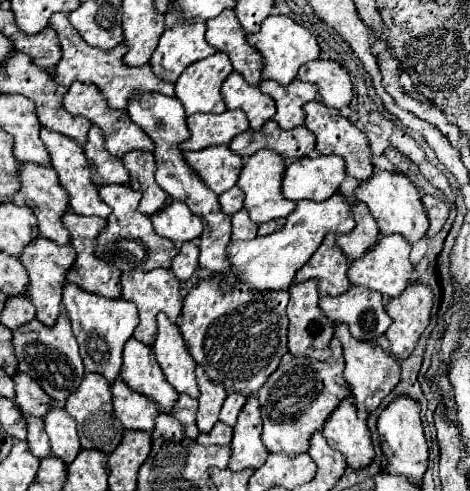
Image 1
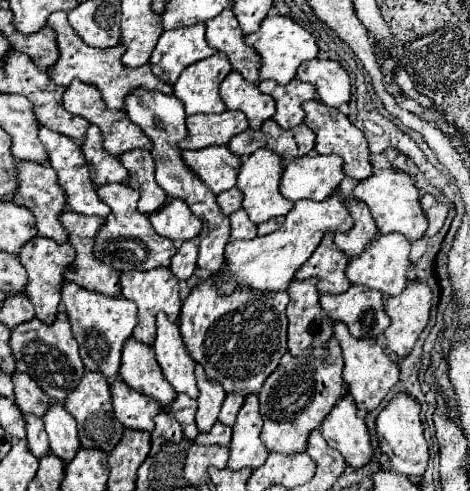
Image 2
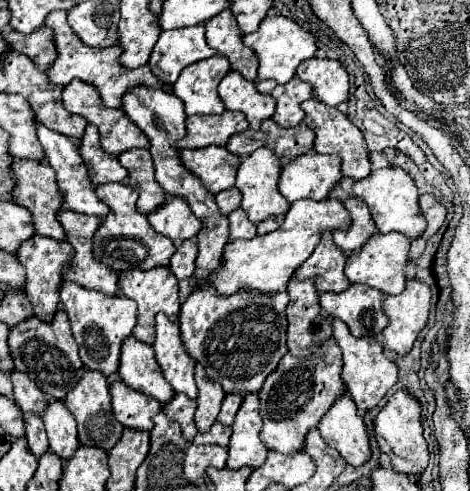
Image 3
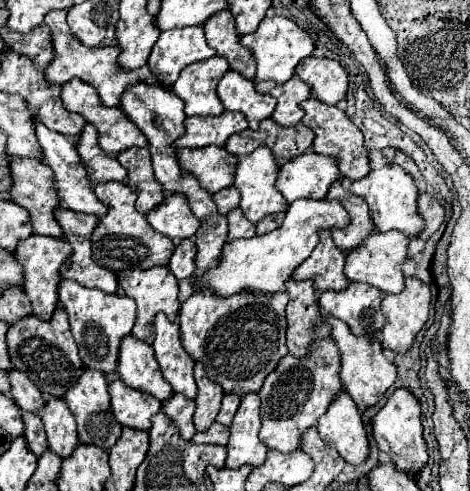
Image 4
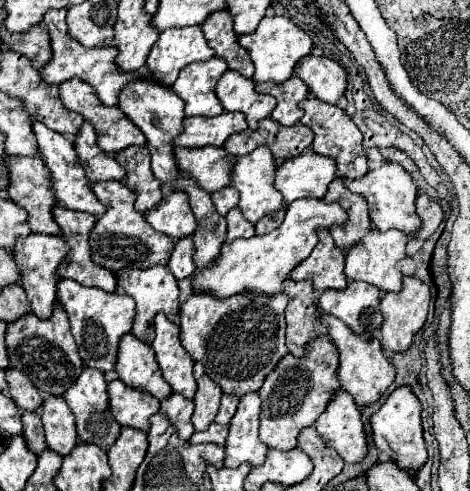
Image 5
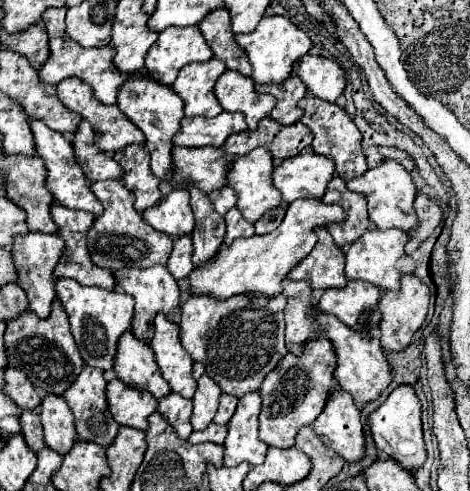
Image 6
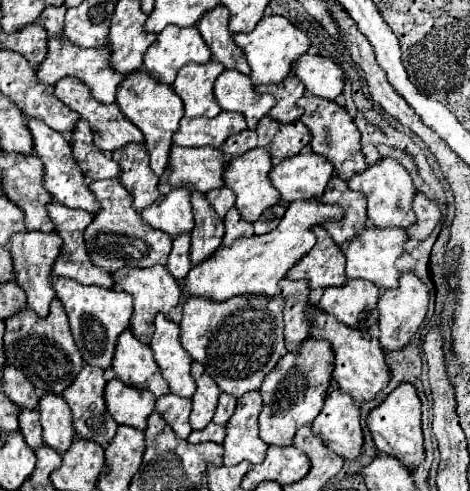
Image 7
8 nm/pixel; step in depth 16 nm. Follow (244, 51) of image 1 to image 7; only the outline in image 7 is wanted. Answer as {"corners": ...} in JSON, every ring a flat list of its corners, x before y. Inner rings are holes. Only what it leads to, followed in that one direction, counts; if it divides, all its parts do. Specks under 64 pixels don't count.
{"corners":[[224,6,206,12,196,26,206,44,210,46,214,60,220,60,230,70,238,70,246,76,250,74,248,62,244,60,244,52,240,52,240,48,232,40,232,32,228,28,228,10]]}

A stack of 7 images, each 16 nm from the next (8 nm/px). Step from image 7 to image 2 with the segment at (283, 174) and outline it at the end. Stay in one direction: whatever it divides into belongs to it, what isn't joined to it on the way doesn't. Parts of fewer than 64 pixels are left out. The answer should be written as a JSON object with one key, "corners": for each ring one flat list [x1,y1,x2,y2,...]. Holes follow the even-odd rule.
{"corners":[[308,154,284,168,280,192,288,200,326,200,344,180,344,160,336,154]]}

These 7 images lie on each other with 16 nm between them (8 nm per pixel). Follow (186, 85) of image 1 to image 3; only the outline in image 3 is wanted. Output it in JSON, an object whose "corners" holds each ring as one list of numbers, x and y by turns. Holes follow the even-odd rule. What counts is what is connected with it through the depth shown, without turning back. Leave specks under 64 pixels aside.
{"corners":[[212,56,186,66,174,84,174,94,184,102,186,114,222,114,226,108,218,96,218,84,228,74,226,56]]}

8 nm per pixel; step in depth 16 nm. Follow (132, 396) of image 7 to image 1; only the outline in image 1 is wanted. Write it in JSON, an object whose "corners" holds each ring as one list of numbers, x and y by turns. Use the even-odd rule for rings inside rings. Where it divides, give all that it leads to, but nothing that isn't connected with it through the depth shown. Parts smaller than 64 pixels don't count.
{"corners":[[116,380,112,384,112,396,114,414,126,430,152,430,156,426,154,418,158,416,158,406,144,394,138,394,122,380]]}

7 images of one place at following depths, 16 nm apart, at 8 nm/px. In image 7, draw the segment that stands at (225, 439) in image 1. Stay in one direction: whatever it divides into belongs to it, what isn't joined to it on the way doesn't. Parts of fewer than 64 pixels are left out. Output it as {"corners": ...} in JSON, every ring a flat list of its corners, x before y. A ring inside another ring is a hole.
{"corners":[[210,422,204,430,192,432,188,440,192,444,200,444,200,442,216,442,216,444,222,444,224,442,224,426,218,426,214,422]]}

